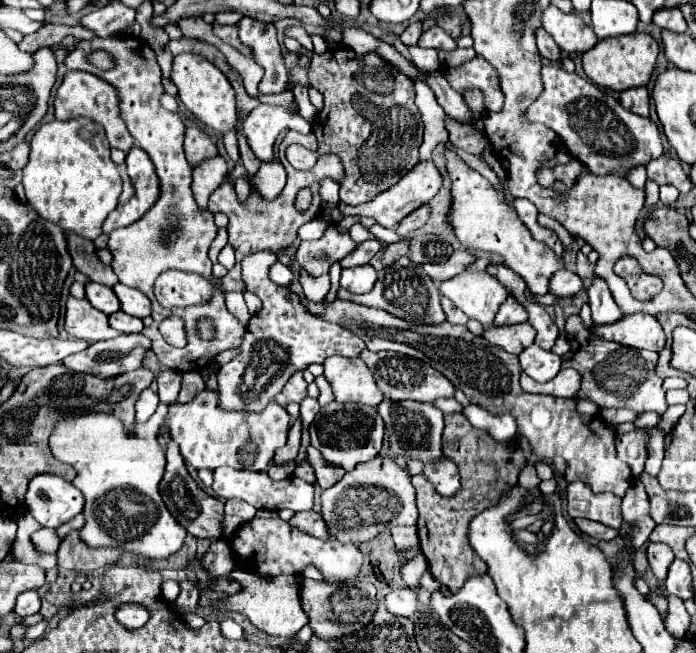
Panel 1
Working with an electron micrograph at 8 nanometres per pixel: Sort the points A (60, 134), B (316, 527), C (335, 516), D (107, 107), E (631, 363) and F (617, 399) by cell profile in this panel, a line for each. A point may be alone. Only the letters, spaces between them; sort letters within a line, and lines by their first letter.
A
B
C
D
E F

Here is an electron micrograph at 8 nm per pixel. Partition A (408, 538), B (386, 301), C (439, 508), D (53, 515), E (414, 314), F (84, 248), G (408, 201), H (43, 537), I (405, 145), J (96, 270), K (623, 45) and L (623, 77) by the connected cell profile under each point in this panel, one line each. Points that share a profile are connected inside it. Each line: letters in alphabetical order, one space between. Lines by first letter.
A
B E
C
D
F J
G
H
I
K L

